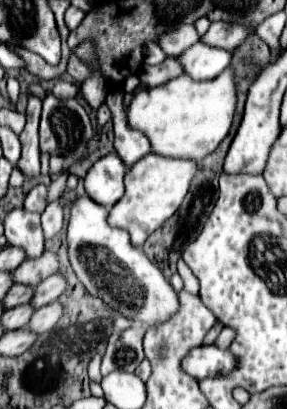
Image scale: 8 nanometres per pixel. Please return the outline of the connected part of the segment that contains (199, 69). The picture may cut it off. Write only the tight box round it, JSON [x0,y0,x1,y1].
[178,41,232,81]

